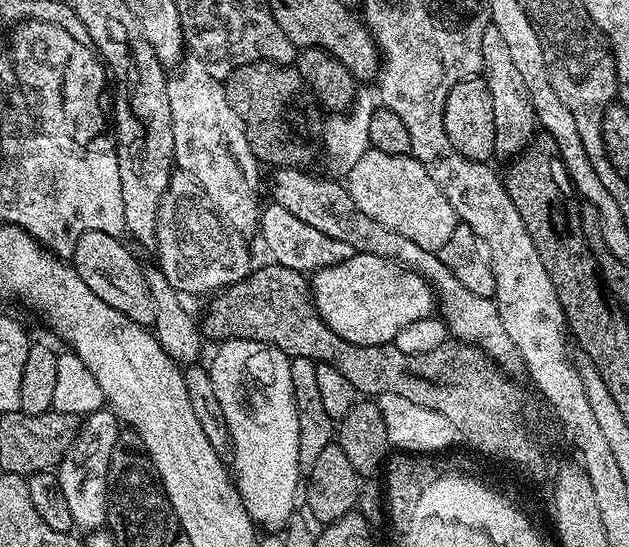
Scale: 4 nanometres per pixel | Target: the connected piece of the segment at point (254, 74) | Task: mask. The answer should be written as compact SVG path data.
M255 61L233 70L225 87L229 106L241 118L245 138L249 138L260 165L306 169L318 156L320 159L325 112L297 69L272 61Z

